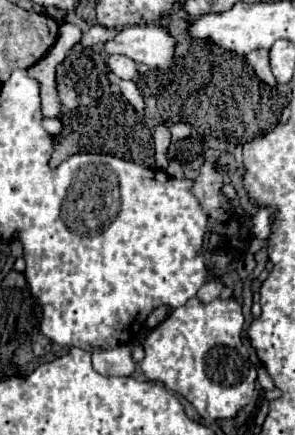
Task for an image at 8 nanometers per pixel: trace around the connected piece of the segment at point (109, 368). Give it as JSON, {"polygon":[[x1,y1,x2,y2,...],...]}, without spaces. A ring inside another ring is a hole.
{"polygon":[[120,345,116,349,98,349,92,353,92,363,94,369,102,375,132,375,136,369,130,345]]}

